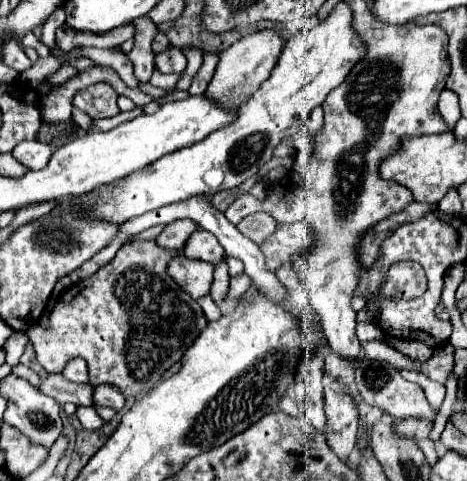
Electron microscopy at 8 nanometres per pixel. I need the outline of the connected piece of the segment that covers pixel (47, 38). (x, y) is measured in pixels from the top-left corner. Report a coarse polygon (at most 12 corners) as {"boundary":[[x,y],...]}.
{"boundary":[[44,24],[40,41],[52,52],[55,31],[61,24]]}

